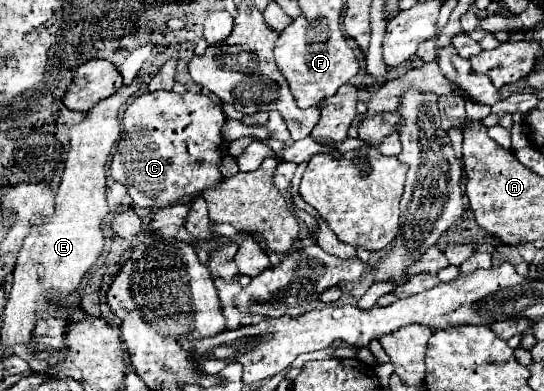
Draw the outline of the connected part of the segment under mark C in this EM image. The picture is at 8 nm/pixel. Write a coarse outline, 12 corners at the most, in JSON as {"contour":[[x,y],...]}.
{"contour":[[147,92],[109,172],[141,208],[223,180],[223,108]]}

